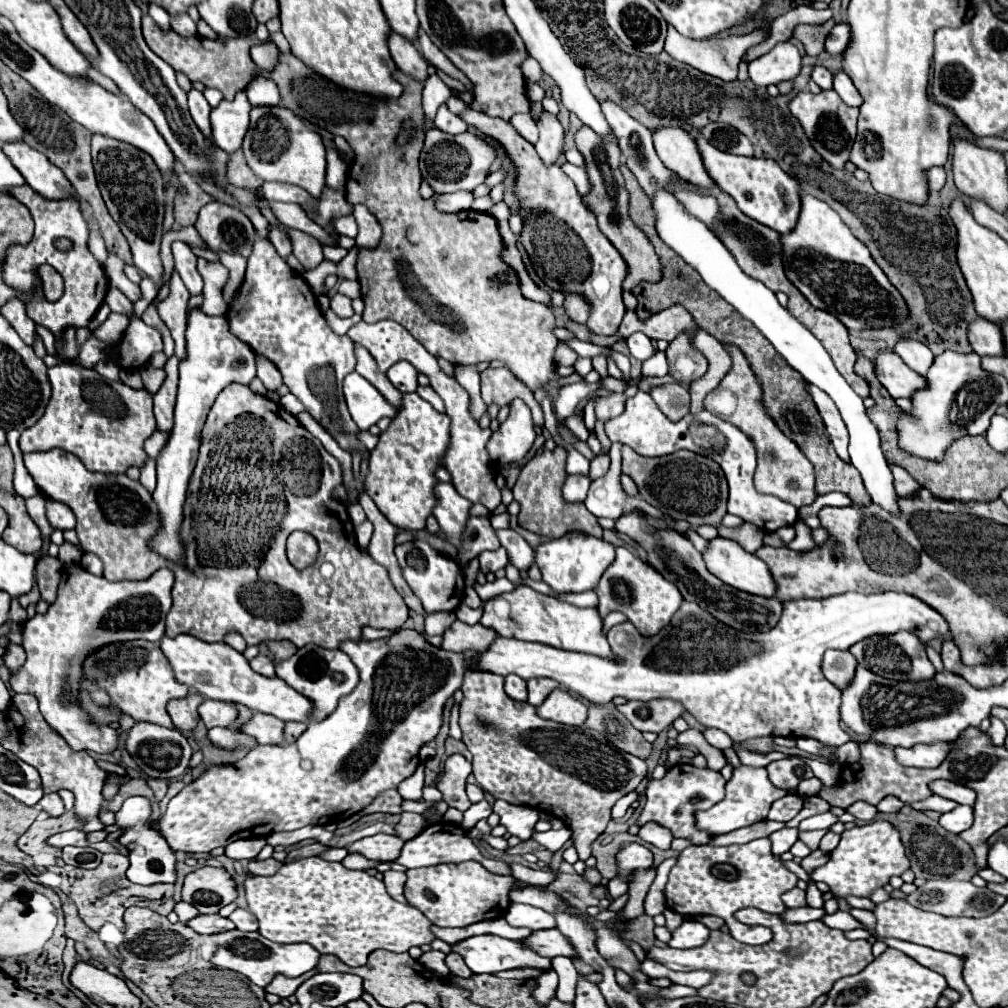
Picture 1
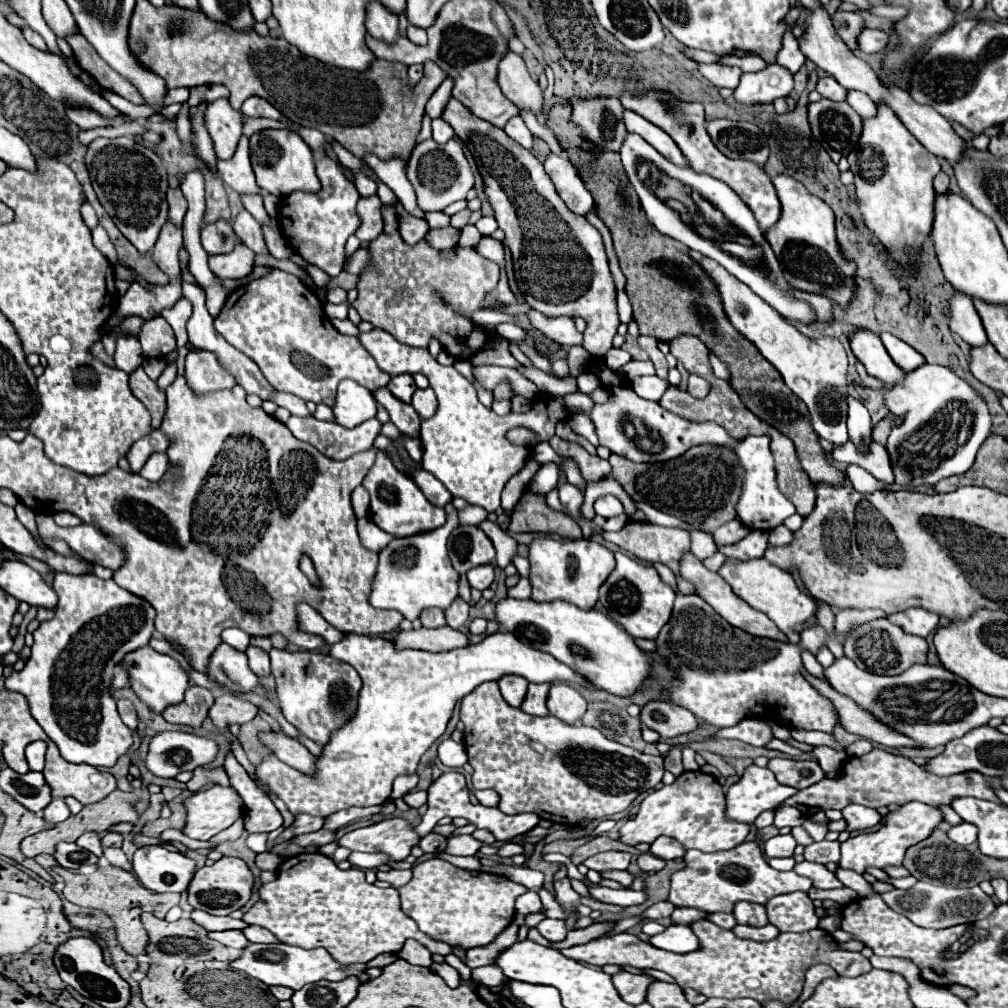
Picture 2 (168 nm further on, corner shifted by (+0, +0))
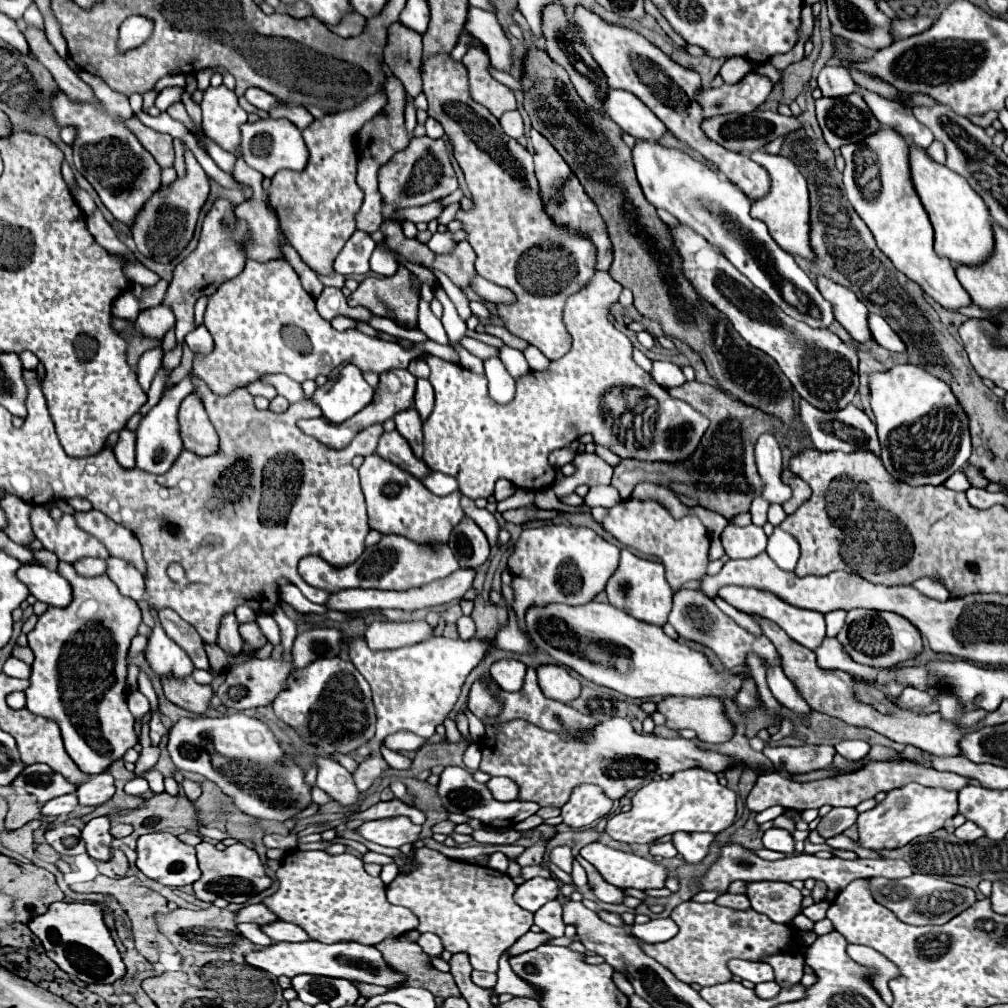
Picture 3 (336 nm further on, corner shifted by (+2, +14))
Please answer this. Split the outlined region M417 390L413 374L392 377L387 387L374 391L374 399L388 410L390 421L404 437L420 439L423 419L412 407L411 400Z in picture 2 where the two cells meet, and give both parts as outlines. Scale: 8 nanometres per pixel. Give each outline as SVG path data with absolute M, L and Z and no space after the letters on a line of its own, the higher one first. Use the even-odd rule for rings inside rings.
M403 374L392 377L387 388L394 398L398 398L402 400L403 403L408 404L411 404L412 396L417 390L413 374Z
M382 387L373 393L377 403L381 403L388 410L390 421L396 425L404 437L420 439L423 419L416 413L412 404L403 403L394 398L387 387Z

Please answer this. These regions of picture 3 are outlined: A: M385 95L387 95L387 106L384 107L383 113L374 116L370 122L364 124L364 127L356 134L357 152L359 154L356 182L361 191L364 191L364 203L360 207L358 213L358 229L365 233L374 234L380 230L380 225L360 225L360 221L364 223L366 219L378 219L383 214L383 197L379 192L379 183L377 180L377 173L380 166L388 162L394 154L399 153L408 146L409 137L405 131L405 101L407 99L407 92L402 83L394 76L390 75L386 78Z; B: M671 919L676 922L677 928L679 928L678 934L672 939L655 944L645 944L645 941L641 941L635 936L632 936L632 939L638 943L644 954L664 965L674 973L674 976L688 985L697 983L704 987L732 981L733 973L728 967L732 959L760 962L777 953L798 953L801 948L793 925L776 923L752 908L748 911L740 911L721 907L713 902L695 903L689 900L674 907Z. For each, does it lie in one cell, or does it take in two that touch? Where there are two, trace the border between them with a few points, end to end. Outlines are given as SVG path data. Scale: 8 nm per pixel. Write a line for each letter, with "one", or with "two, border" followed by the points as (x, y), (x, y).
A: one
B: one

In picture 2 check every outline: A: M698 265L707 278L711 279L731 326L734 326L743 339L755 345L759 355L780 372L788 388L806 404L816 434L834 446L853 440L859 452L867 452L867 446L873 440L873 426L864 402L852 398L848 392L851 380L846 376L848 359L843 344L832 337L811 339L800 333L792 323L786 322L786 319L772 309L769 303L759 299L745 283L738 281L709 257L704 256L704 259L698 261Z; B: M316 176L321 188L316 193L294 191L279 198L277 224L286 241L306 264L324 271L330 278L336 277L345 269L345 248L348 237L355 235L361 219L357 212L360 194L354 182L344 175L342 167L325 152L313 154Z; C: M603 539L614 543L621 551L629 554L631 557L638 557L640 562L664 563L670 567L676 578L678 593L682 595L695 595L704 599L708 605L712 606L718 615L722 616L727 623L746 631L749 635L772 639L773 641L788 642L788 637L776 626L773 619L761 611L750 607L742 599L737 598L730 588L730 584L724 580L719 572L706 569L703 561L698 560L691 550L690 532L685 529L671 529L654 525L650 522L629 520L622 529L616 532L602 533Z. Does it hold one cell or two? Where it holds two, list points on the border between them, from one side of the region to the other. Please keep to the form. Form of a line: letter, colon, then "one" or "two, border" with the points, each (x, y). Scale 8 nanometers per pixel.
A: two, border (849, 395), (846, 414), (846, 427), (849, 439)
B: one
C: two, border (691, 552), (687, 552), (681, 558), (678, 570), (694, 586), (697, 593)

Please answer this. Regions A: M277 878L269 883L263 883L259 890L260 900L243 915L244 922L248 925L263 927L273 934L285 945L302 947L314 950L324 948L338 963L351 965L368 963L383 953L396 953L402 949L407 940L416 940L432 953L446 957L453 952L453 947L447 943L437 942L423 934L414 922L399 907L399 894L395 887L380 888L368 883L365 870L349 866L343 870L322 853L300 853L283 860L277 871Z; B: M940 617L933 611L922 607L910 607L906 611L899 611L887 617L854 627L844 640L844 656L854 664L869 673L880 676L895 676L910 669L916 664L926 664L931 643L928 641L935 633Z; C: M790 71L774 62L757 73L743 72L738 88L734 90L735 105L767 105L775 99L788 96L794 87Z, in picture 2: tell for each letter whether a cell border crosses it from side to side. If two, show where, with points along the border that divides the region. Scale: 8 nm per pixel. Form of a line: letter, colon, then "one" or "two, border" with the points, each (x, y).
A: one
B: two, border (885, 617), (906, 632), (927, 639)
C: one

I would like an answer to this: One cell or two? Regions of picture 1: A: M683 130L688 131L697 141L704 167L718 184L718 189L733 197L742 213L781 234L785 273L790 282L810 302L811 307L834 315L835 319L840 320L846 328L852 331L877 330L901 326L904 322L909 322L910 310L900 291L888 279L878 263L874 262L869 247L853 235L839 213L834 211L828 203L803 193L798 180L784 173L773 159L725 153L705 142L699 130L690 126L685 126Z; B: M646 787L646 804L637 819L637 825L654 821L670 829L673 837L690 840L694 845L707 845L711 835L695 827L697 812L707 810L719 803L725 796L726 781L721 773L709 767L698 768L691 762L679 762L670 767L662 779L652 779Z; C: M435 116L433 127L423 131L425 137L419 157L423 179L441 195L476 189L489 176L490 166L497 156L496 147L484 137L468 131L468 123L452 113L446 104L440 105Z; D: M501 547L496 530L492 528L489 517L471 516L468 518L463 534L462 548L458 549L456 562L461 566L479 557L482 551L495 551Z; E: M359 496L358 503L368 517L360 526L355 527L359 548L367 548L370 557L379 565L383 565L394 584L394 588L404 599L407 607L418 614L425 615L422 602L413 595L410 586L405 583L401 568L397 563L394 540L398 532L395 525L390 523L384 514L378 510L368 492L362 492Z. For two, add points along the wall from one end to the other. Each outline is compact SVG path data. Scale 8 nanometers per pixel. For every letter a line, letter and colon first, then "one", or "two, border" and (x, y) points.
A: two, border (802, 191), (800, 194), (801, 208), (797, 223), (791, 231), (781, 235)
B: one
C: two, border (433, 126), (435, 125), (451, 134), (467, 131)
D: one
E: two, border (367, 518), (372, 526), (372, 533), (367, 548)

